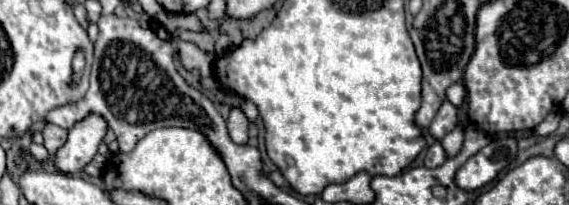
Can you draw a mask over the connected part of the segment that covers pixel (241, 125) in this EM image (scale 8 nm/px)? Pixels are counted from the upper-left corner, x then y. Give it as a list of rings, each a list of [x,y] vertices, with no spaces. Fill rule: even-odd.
[[[232,107],[230,115],[226,119],[226,125],[228,125],[228,133],[236,145],[248,143],[248,119],[240,107]]]

